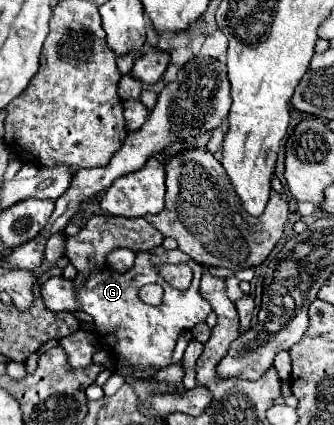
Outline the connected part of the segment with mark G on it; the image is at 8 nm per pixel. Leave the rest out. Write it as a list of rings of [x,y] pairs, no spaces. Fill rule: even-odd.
[[[158,246],[154,250],[138,252],[136,262],[128,272],[116,272],[108,268],[92,270],[82,288],[76,288],[74,280],[68,280],[64,276],[54,276],[42,284],[42,302],[48,310],[82,310],[94,318],[92,332],[74,332],[58,342],[68,354],[68,366],[72,370],[88,368],[92,364],[92,356],[98,350],[110,350],[114,346],[120,360],[124,360],[132,368],[160,370],[172,364],[178,336],[184,330],[192,330],[196,324],[204,322],[212,312],[212,306],[200,292],[200,264],[190,260],[190,268],[194,272],[192,284],[188,290],[176,290],[156,274],[156,262],[188,262],[188,256],[182,250],[166,250],[164,246]],[[150,282],[158,282],[164,288],[164,300],[160,306],[144,304],[138,298],[138,290]]]

